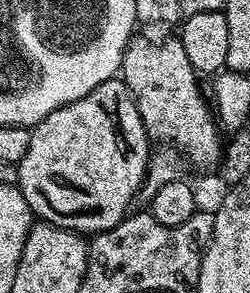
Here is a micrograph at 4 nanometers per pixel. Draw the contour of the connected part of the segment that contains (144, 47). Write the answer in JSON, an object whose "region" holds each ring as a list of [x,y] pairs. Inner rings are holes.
{"region":[[[172,36],[165,42],[133,37],[124,53],[120,74],[136,101],[149,139],[165,138],[168,141],[165,143],[171,144],[183,155],[187,165],[189,162],[200,170],[208,170],[211,166],[213,169],[219,163],[222,130],[205,91],[204,94],[200,91],[201,79],[190,60],[186,60],[179,37]]]}

